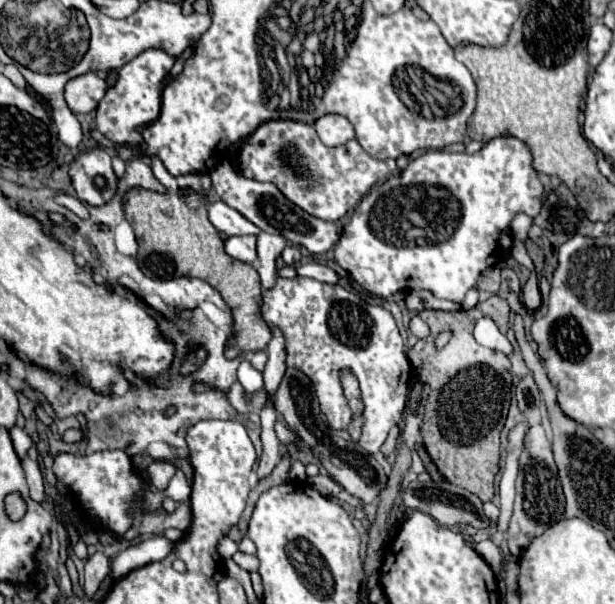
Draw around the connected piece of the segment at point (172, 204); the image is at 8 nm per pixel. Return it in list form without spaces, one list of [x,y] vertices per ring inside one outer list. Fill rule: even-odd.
[[[133,187],[125,193],[125,217],[135,231],[139,251],[137,263],[147,277],[173,279],[197,277],[207,281],[221,293],[233,313],[235,341],[225,345],[225,357],[235,359],[249,351],[263,351],[271,339],[271,329],[261,321],[261,283],[253,265],[229,257],[223,241],[207,219],[207,208],[200,195],[186,193],[155,193],[149,189]]]

